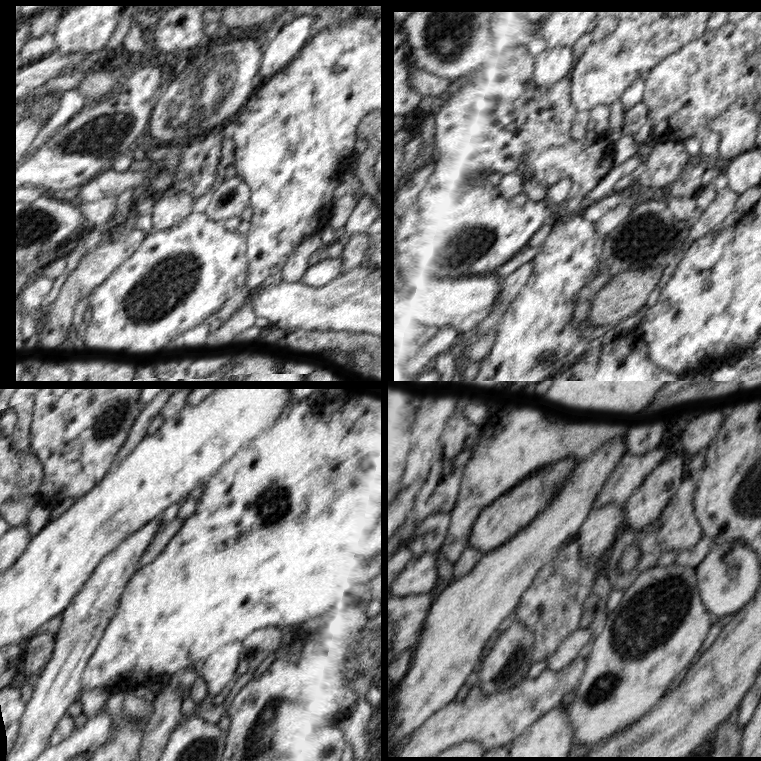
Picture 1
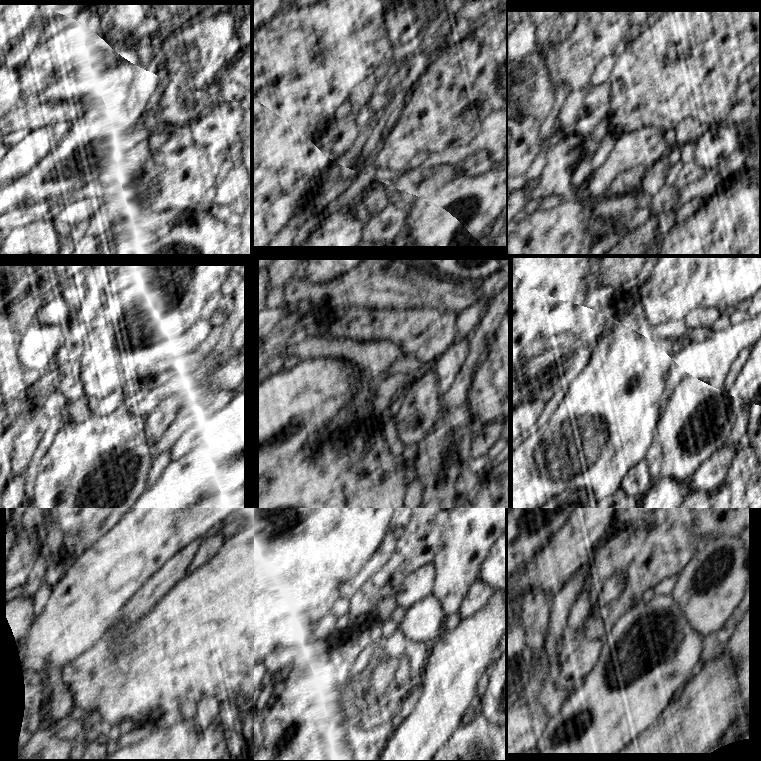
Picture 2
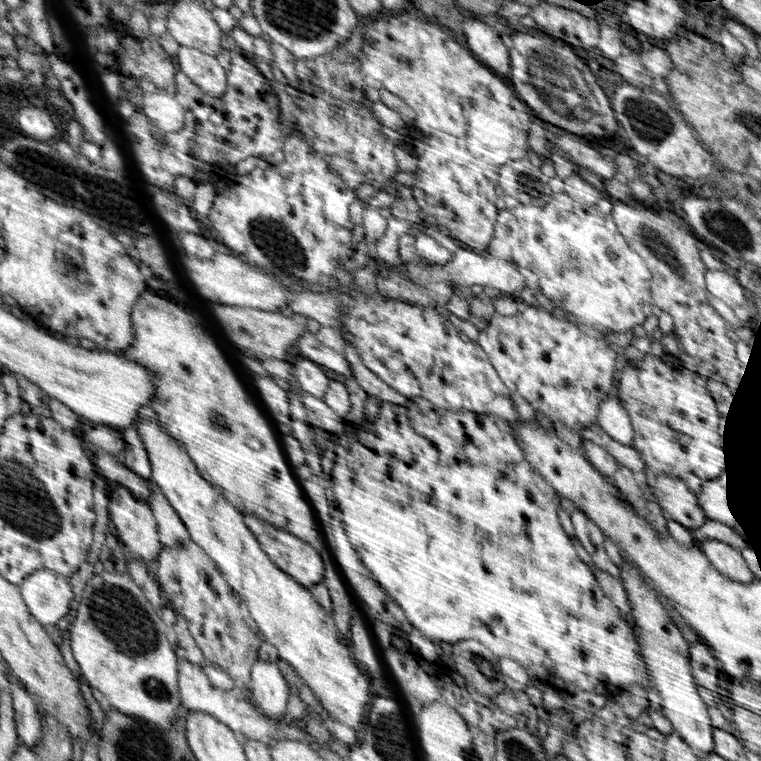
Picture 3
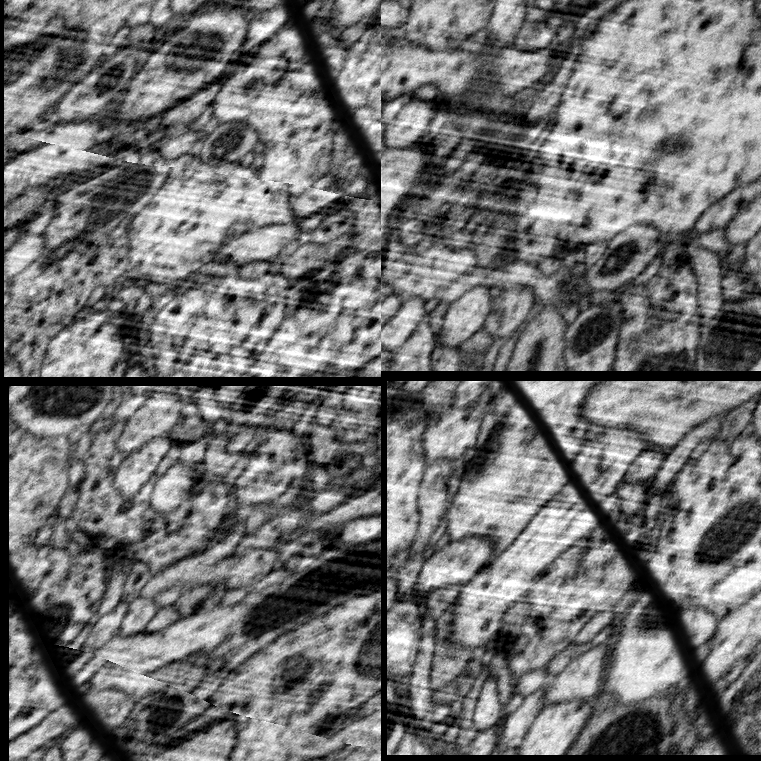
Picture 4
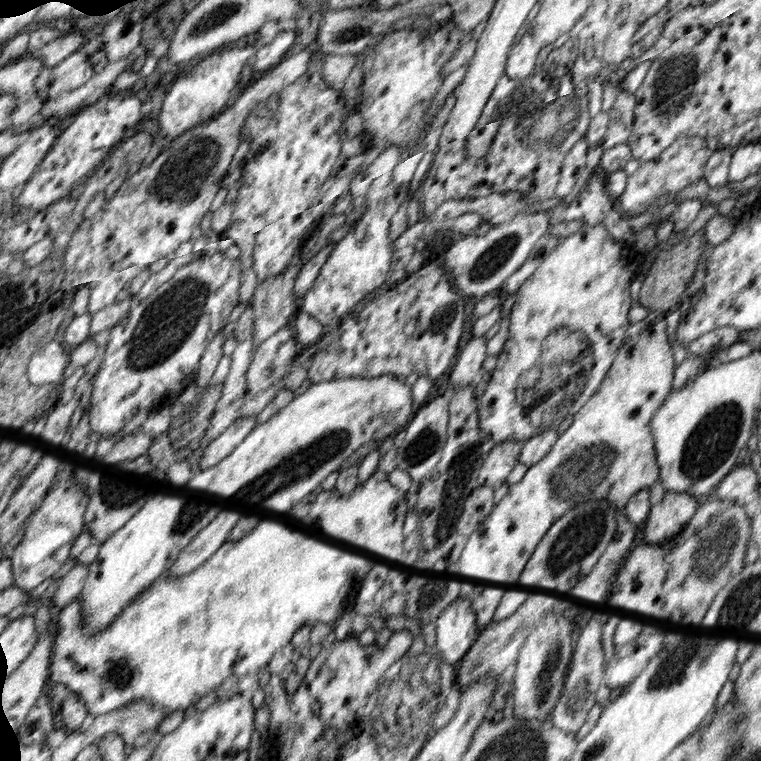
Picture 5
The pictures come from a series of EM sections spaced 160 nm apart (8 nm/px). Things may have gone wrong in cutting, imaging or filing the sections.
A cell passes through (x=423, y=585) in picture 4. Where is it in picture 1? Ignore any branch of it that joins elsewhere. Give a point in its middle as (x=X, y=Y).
(x=508, y=517)

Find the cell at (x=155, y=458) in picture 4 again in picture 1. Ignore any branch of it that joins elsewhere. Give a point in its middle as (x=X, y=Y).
(x=553, y=66)

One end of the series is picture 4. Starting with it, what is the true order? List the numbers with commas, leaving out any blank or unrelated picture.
4, 3, 1, 2, 5

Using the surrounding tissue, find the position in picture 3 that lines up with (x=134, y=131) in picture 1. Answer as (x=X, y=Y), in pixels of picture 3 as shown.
(x=621, y=115)

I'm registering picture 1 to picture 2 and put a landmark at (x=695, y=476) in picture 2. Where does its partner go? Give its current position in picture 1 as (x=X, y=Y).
(x=700, y=438)

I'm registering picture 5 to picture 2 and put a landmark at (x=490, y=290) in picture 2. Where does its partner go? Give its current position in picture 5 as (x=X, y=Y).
(x=493, y=308)

